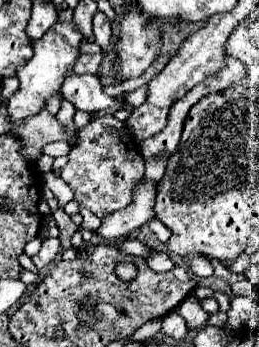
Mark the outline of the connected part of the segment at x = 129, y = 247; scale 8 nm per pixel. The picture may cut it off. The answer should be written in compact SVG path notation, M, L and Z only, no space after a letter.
M125 239L121 245L119 245L119 251L123 253L123 255L139 255L139 257L143 257L145 253L147 253L147 247L141 243L141 241L137 241L137 239Z

